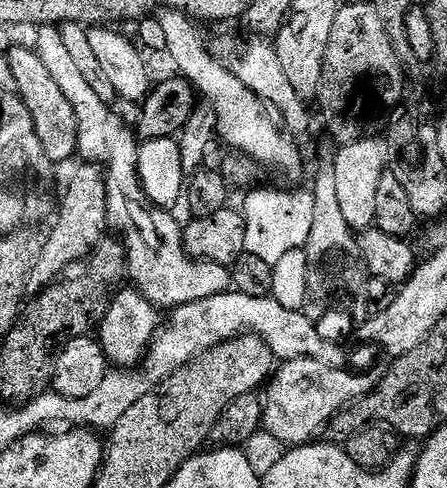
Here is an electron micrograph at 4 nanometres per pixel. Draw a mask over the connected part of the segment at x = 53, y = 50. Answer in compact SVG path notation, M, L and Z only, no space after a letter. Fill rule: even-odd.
M54 25L37 28L38 43L36 50L40 61L48 68L56 85L72 105L78 126L77 154L87 163L104 165L106 192L108 193L107 224L114 227L126 245L126 266L129 282L159 309L173 309L188 305L192 301L204 301L204 297L216 297L231 290L229 278L214 279L214 264L203 259L194 259L186 251L182 240L183 224L173 219L169 210L151 205L144 198L138 178L139 140L135 132L122 124L122 119L111 104L100 101L100 97L88 85L74 63L68 49L64 49L61 30ZM110 170L110 171L109 171ZM166 307L166 308L165 308Z

